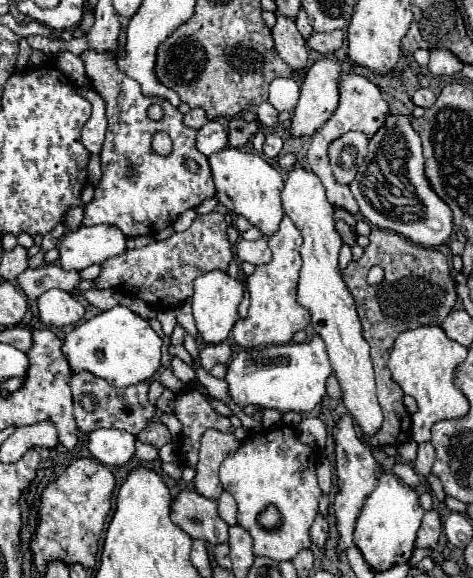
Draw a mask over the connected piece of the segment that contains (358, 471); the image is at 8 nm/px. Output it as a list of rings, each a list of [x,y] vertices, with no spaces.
[[[345,414],[333,428],[335,438],[335,454],[337,454],[337,486],[339,494],[335,496],[335,514],[337,514],[337,528],[339,528],[339,548],[345,550],[353,542],[353,526],[357,520],[357,514],[361,512],[361,506],[365,498],[375,490],[377,486],[377,462],[373,456],[373,448],[363,444],[355,432],[353,418]]]

